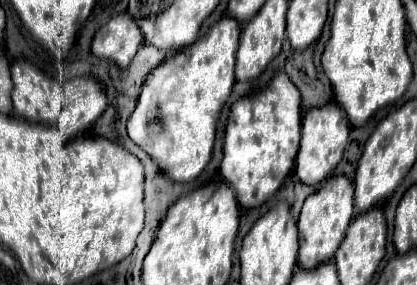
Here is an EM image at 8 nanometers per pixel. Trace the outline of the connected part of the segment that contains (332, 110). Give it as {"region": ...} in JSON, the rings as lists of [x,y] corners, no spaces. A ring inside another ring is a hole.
{"region":[[[330,102],[326,106],[310,108],[302,118],[302,140],[296,156],[296,176],[304,184],[320,184],[322,180],[326,180],[334,172],[336,164],[344,154],[348,132],[350,132],[350,120],[344,108],[340,108],[340,104]]]}

